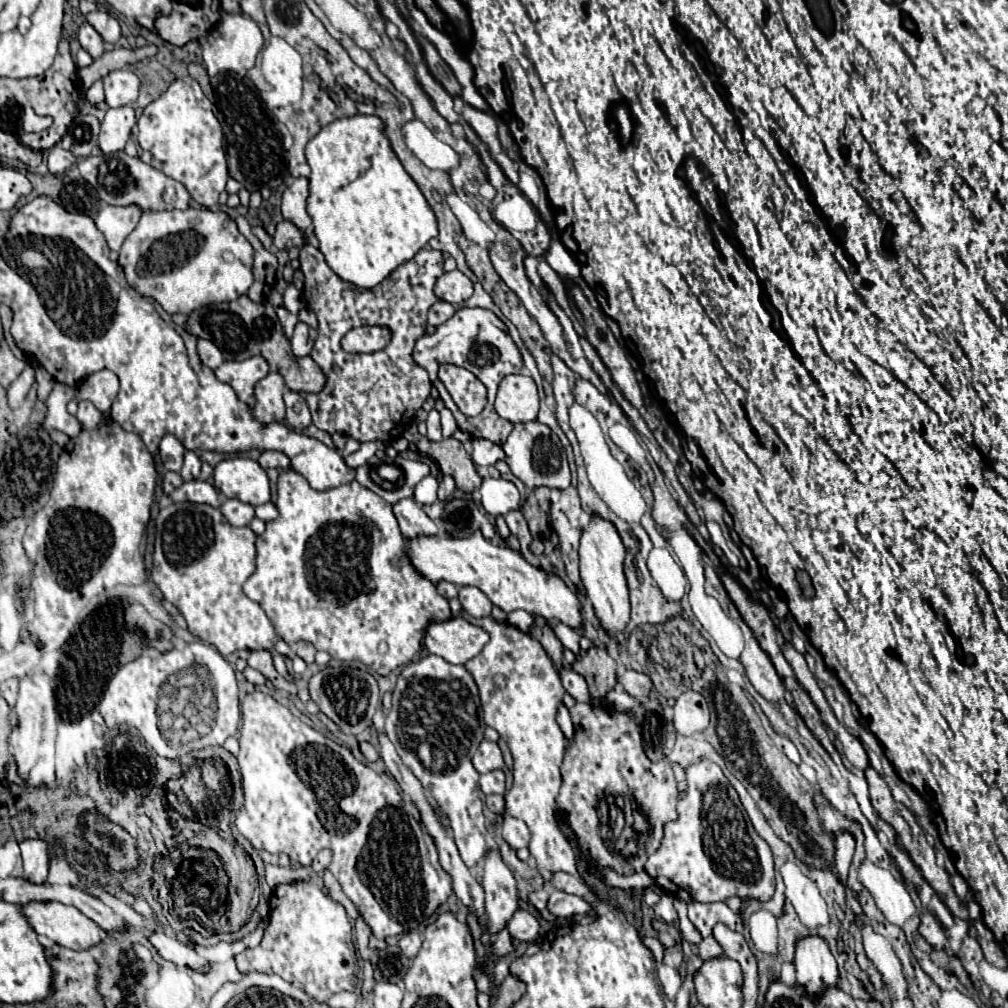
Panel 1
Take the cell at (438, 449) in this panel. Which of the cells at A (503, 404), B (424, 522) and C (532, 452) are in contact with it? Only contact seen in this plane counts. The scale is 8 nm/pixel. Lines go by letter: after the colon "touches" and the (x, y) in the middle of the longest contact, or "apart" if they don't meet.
A: apart
B: apart
C: apart

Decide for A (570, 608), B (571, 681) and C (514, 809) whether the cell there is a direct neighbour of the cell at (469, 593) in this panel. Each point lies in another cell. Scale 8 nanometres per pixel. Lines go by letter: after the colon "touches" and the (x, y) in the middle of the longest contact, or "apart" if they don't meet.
A: touches (480, 590)
B: apart
C: touches (477, 618)

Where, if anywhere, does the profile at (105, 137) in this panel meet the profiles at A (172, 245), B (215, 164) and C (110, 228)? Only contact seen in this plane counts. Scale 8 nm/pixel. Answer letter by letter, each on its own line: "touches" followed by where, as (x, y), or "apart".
A: apart
B: touches (136, 121)
C: apart

